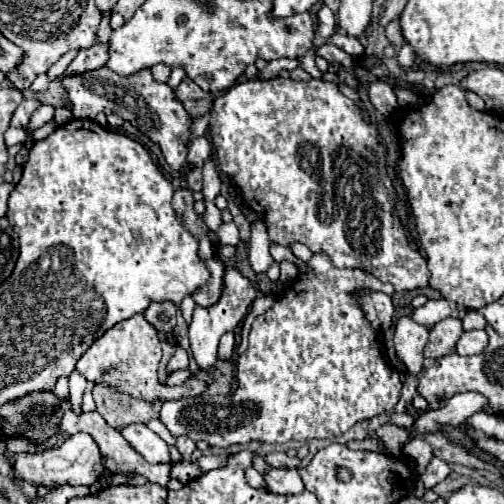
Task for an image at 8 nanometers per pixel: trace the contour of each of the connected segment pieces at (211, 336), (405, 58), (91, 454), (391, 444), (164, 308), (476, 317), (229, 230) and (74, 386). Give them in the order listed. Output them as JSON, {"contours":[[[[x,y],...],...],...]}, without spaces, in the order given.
{"contours":[[[[226,266],[224,268],[222,296],[218,298],[218,302],[212,306],[206,306],[206,308],[198,306],[198,304],[194,306],[192,322],[190,322],[190,346],[192,346],[192,352],[194,352],[198,366],[202,370],[210,370],[214,366],[214,362],[218,360],[216,350],[218,350],[220,336],[236,328],[236,324],[246,316],[246,312],[248,312],[248,308],[256,296],[258,296],[258,292],[252,288],[248,278],[244,278],[236,266]]],[[[404,44],[402,48],[400,48],[400,52],[398,52],[398,62],[400,62],[400,66],[402,68],[410,68],[412,64],[414,64],[414,52],[412,52],[412,48],[408,46],[408,44]]],[[[80,432],[80,434],[70,436],[60,448],[50,448],[46,452],[36,452],[36,454],[16,454],[14,478],[16,476],[20,476],[22,480],[28,480],[28,482],[34,482],[36,486],[40,486],[40,484],[62,486],[64,482],[70,482],[74,486],[76,484],[92,486],[100,478],[106,478],[112,474],[102,466],[102,458],[100,458],[98,446],[92,440],[92,436]]],[[[386,424],[386,426],[382,426],[378,430],[378,436],[380,436],[382,444],[386,446],[386,450],[392,456],[398,456],[398,454],[402,454],[402,446],[404,446],[404,442],[408,438],[408,432],[398,428],[398,426],[394,426],[394,424]]],[[[152,302],[144,316],[160,334],[168,334],[176,326],[176,306],[172,302]]],[[[468,312],[468,316],[462,318],[462,328],[464,330],[480,330],[480,328],[486,328],[486,320],[478,314],[478,312]]],[[[230,222],[230,224],[222,224],[222,226],[218,228],[216,234],[218,234],[218,240],[220,240],[222,244],[236,246],[236,244],[240,242],[240,234],[238,234],[238,228],[236,228],[234,222]]],[[[74,370],[70,374],[70,396],[72,396],[72,404],[76,404],[76,408],[74,408],[76,414],[82,412],[80,410],[80,400],[82,400],[82,394],[84,394],[86,388],[88,388],[88,380],[78,370]]]]}

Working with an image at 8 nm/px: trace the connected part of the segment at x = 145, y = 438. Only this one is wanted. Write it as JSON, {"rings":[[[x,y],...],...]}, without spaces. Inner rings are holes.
{"rings":[[[130,424],[122,430],[122,436],[150,464],[170,464],[168,444],[158,434],[154,434],[146,424]]]}

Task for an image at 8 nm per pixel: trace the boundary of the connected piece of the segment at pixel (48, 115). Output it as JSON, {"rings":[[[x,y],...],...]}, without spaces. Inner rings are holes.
{"rings":[[[42,104],[34,114],[32,114],[32,122],[28,124],[30,130],[36,130],[40,126],[44,126],[46,122],[50,122],[54,118],[54,106],[52,104]]]}

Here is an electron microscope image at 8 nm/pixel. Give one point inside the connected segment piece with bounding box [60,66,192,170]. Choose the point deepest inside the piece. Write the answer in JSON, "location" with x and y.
{"location":[149,106]}

